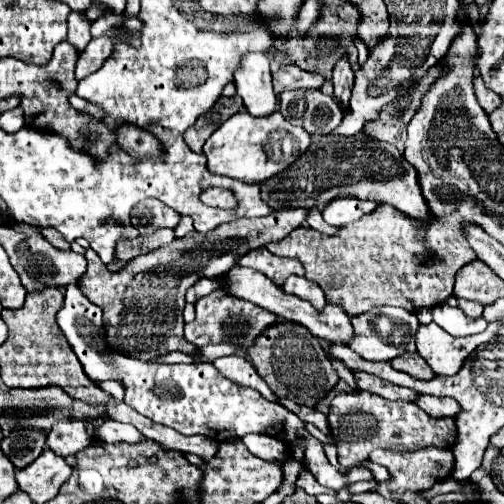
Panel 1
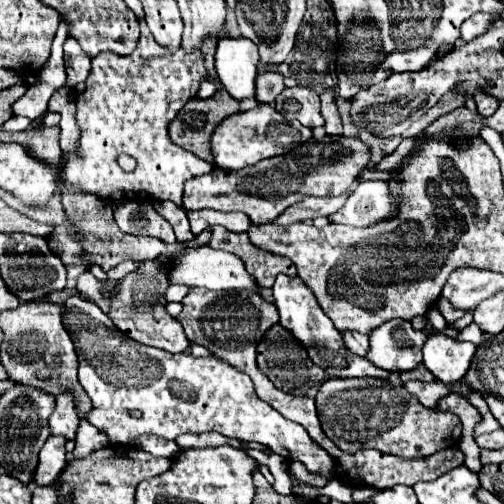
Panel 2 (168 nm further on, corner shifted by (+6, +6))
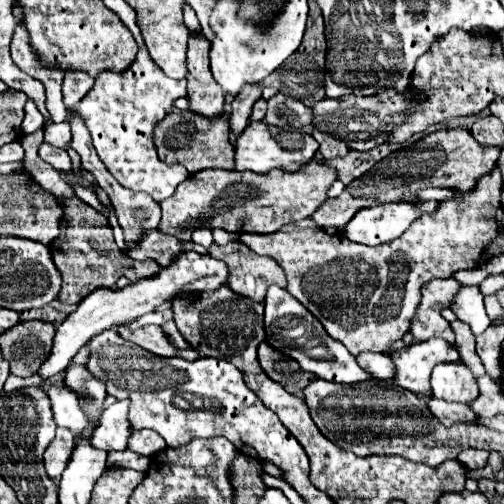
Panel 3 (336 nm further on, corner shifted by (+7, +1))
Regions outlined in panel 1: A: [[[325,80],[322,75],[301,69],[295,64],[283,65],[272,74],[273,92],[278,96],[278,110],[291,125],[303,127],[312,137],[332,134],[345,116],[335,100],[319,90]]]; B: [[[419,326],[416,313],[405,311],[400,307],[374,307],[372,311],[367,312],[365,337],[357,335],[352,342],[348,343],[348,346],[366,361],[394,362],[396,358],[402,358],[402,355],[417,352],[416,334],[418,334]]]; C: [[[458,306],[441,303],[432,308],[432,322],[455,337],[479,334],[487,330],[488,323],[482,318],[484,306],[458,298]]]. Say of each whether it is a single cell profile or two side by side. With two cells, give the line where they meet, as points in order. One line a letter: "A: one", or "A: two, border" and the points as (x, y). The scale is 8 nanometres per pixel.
A: two, border (318, 89), (301, 87), (286, 89), (278, 96)
B: one
C: two, border (458, 305), (470, 318), (481, 317)

